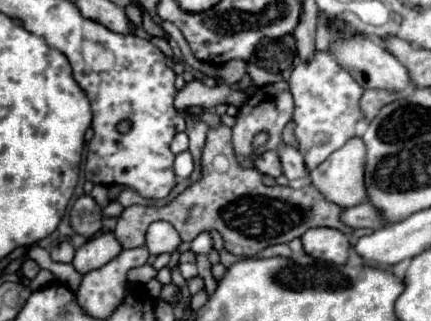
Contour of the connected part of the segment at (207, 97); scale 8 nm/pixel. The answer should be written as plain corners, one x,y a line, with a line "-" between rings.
197,79
185,83
185,87
179,89
175,95
175,107
179,111
185,111
187,107
213,109
219,103
241,107
245,101
247,101
247,93
243,93
243,91
235,91
227,85
207,87
205,83
201,83

